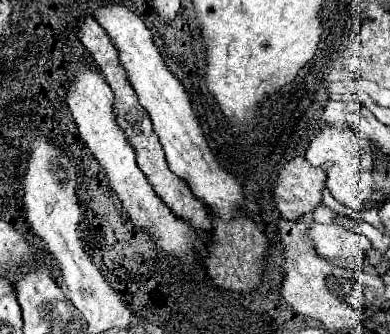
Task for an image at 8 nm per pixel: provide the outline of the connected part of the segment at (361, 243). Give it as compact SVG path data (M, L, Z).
M313 224L309 236L315 244L315 250L325 260L333 260L355 270L371 270L367 262L367 252L373 248L367 236L343 228L339 224Z

